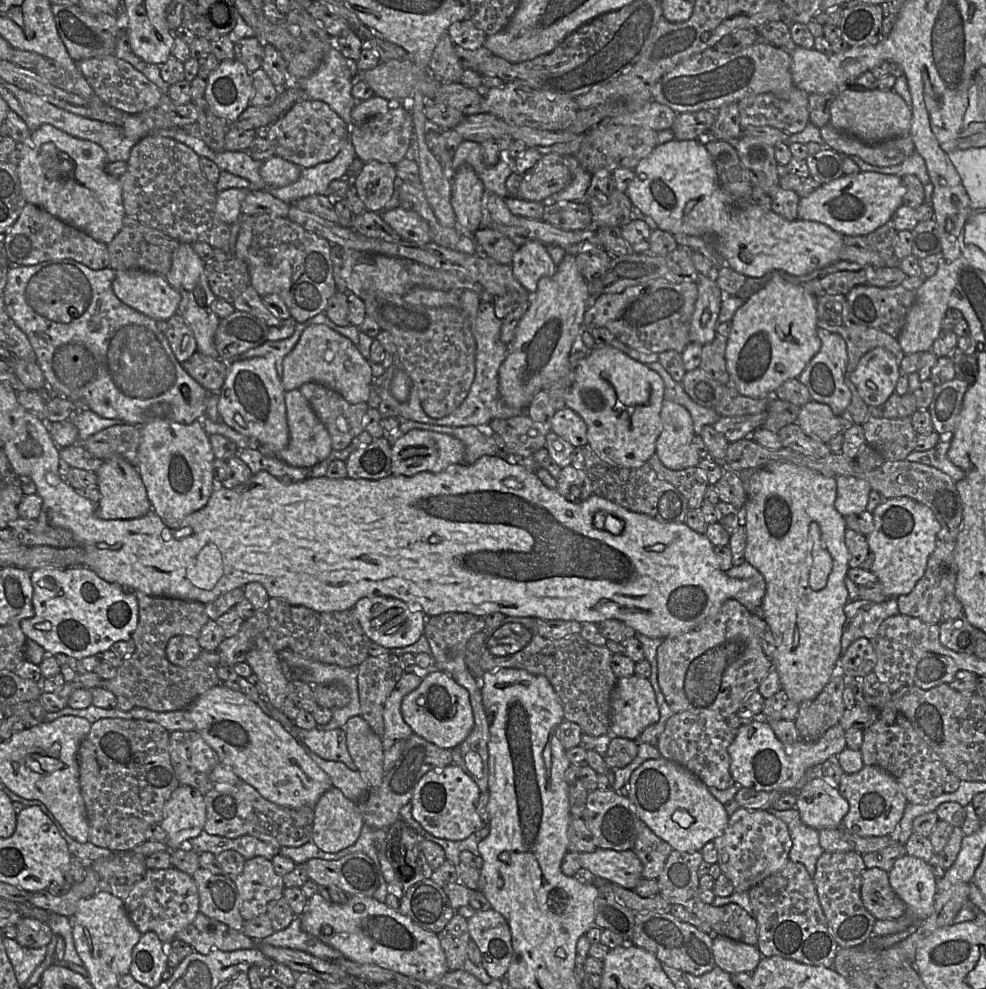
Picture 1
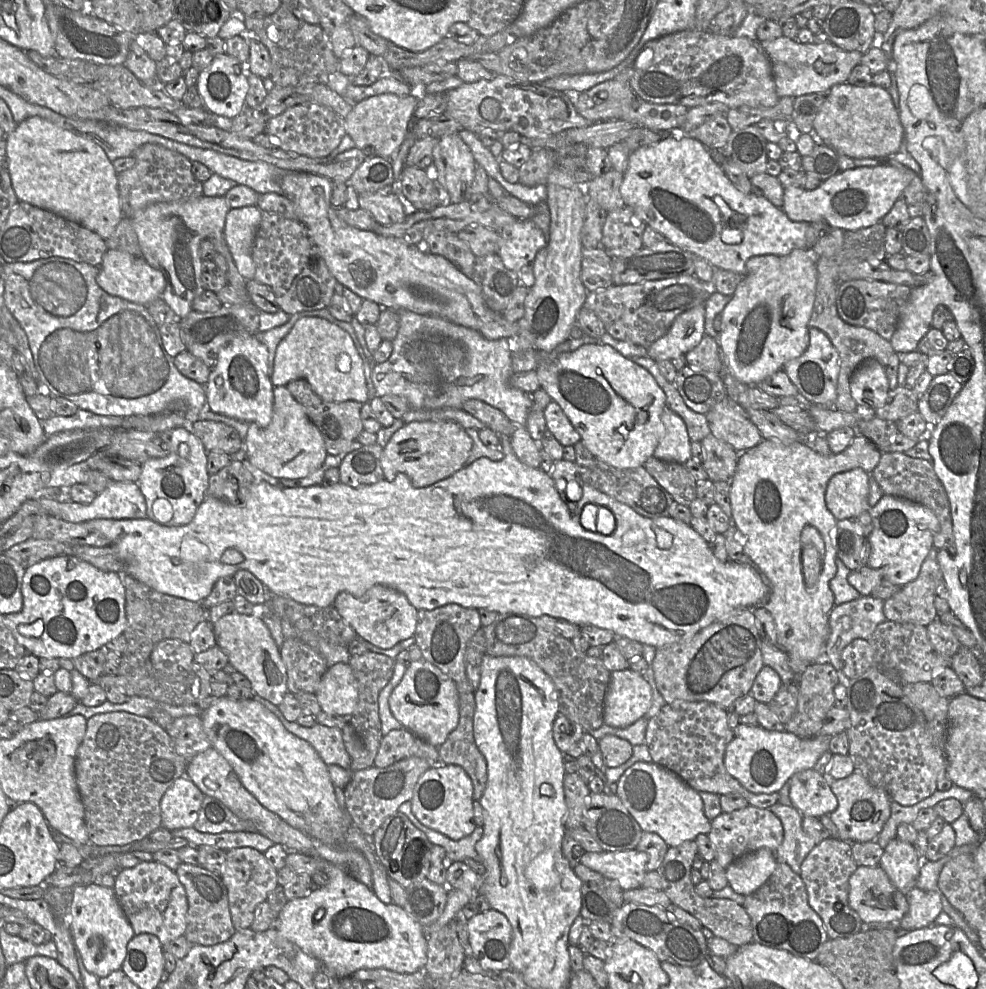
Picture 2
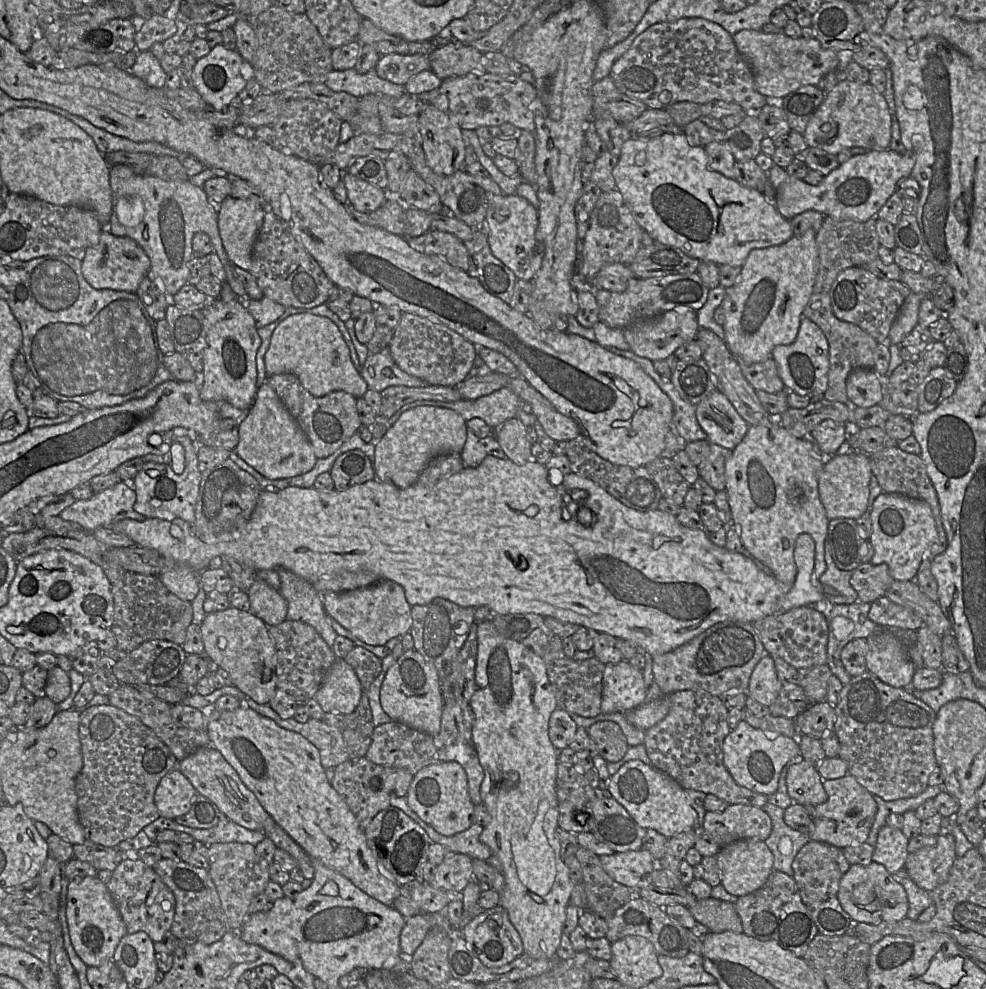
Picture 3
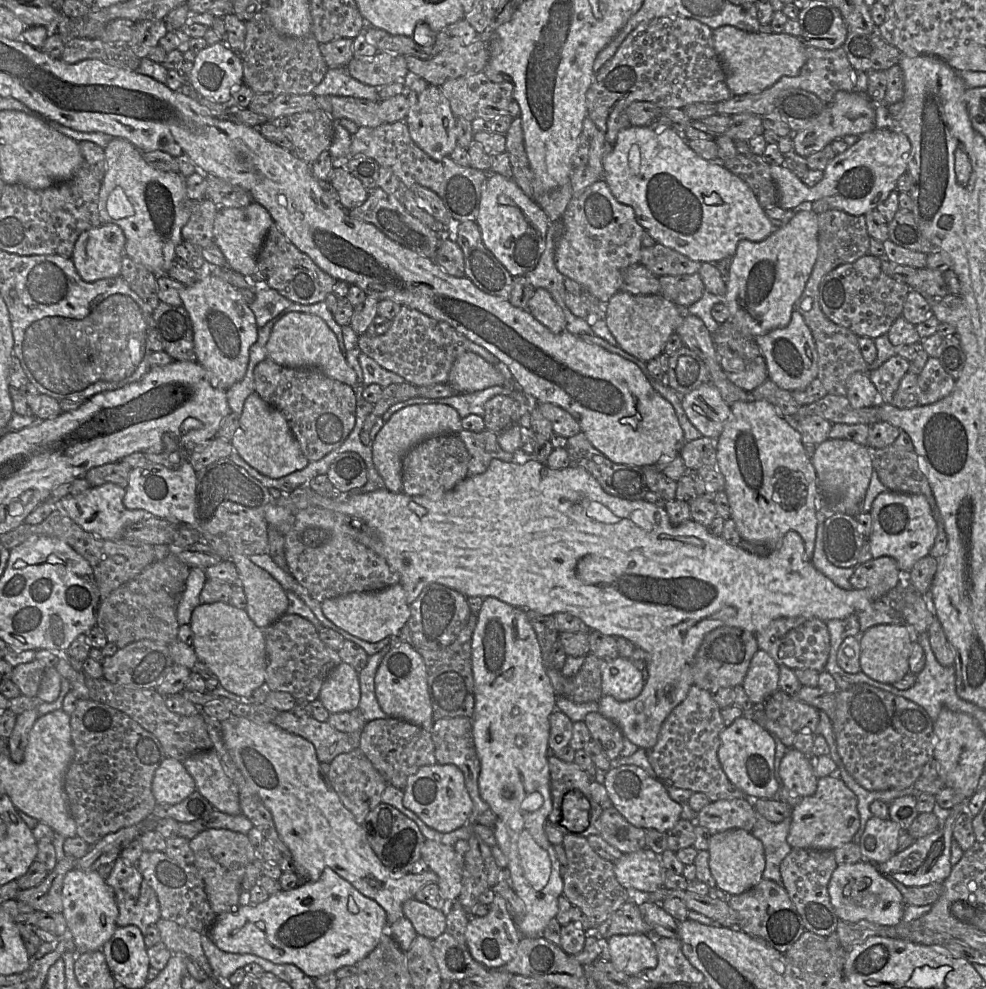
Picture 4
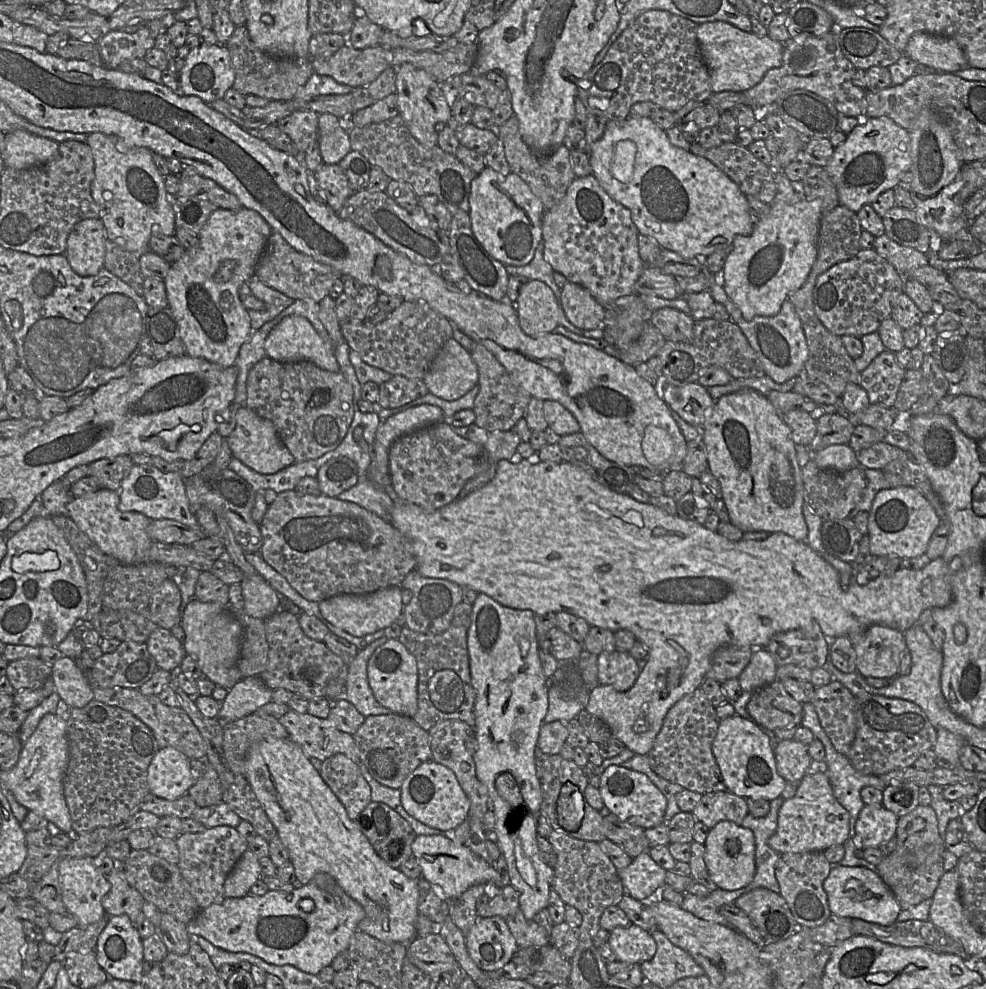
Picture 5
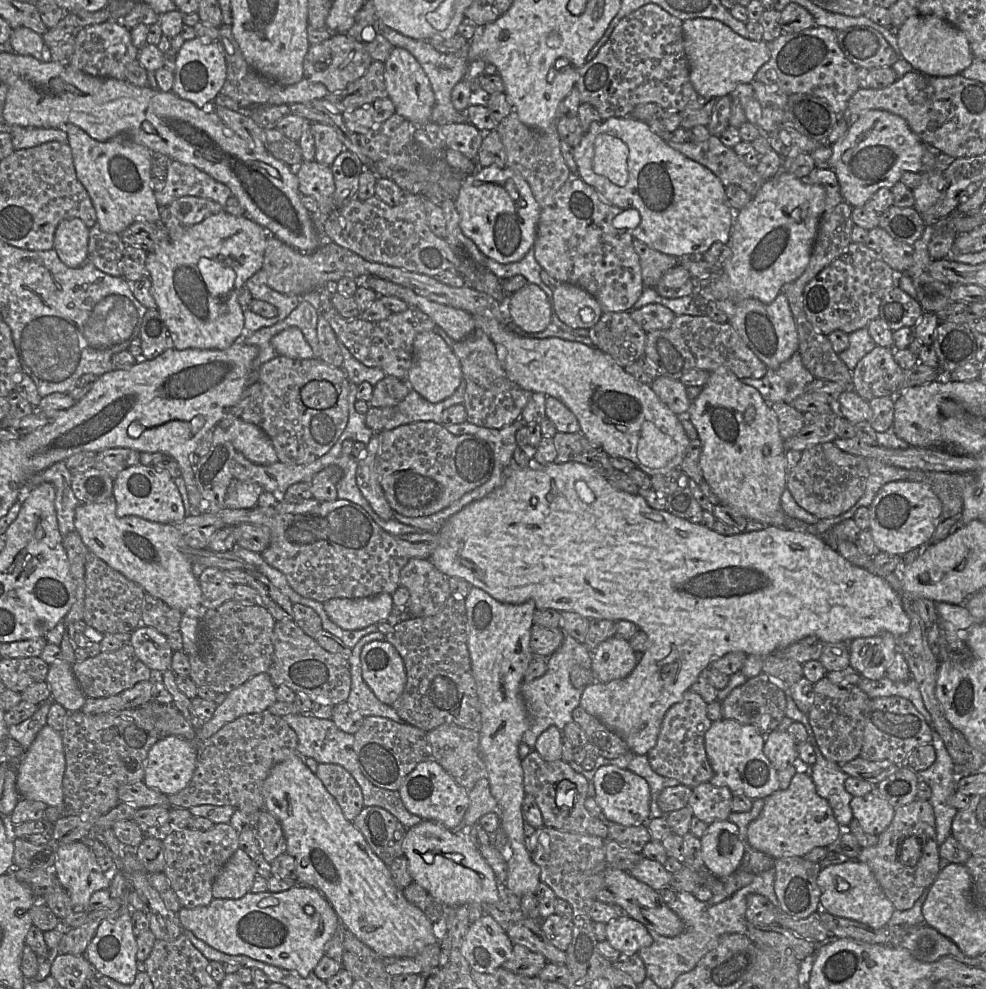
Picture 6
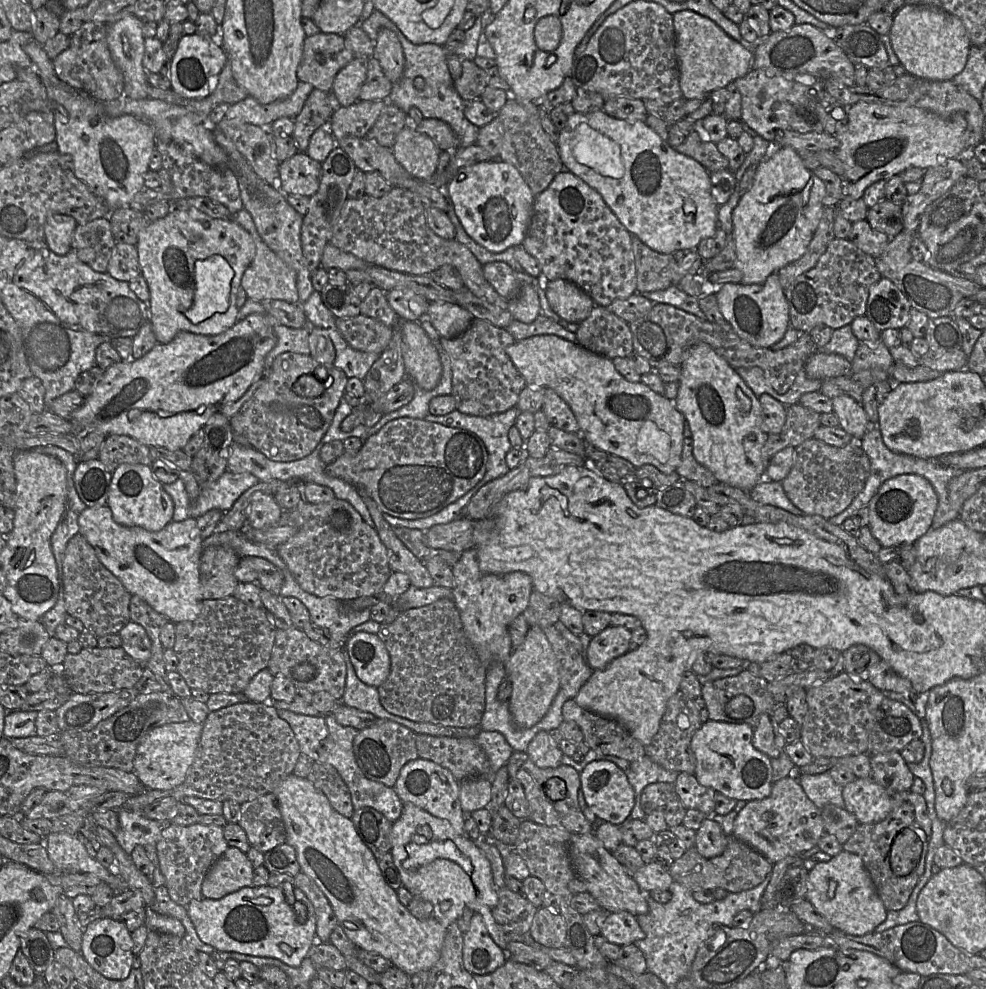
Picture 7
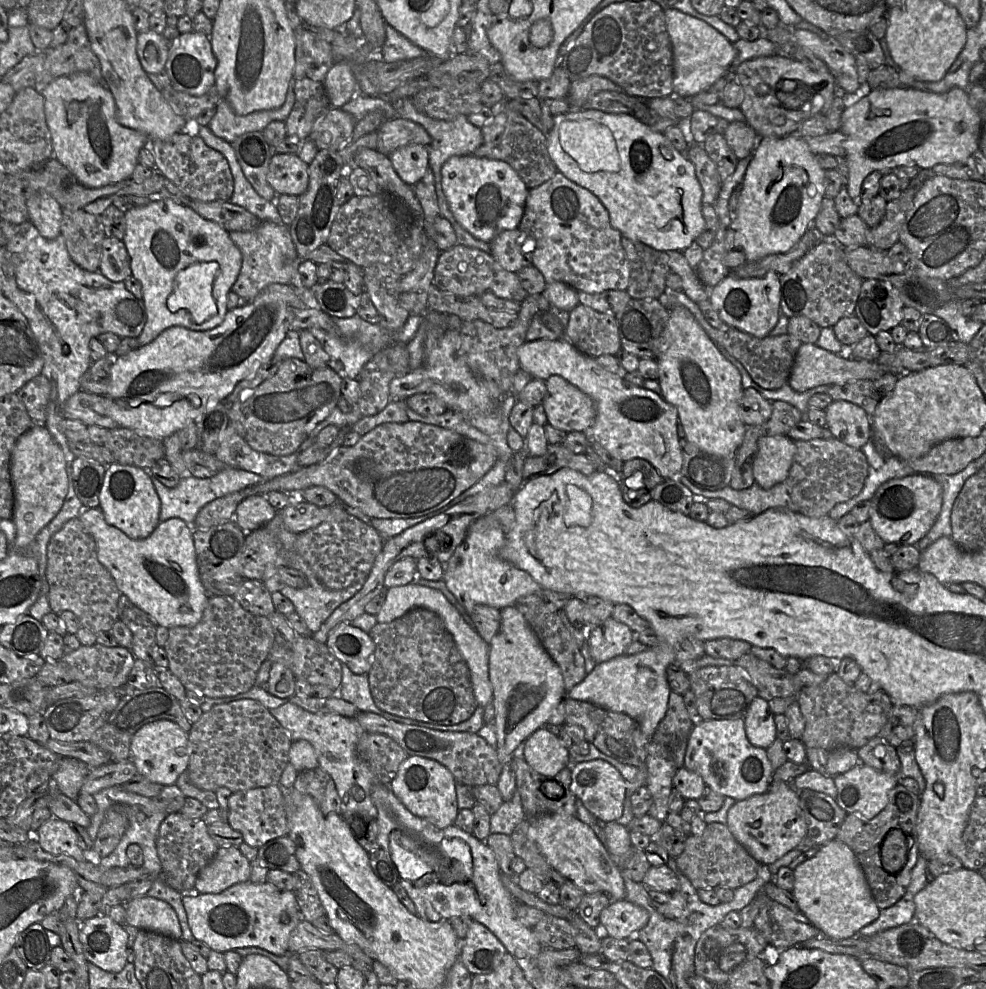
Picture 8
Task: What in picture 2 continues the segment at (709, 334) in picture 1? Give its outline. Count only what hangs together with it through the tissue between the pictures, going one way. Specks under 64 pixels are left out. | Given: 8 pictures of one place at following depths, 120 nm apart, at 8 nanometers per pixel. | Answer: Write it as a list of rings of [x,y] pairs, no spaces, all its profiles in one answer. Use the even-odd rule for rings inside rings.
[[[700,304],[679,314],[667,333],[653,342],[647,356],[659,360],[672,360],[695,348],[705,335],[705,304]]]

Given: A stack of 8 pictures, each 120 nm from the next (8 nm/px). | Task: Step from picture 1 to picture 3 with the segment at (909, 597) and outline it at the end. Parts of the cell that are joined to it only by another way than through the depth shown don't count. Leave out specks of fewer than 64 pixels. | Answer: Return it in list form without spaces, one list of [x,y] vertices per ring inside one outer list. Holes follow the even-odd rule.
[[[885,596],[871,603],[868,617],[878,626],[886,628],[917,631],[924,625],[923,620],[913,610],[898,605]]]

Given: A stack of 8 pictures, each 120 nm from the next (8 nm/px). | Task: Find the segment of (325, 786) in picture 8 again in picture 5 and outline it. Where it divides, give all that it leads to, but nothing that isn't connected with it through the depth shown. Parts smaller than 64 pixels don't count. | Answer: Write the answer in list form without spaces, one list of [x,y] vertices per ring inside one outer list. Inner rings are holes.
[[[336,754],[322,762],[319,772],[345,807],[353,821],[359,817],[371,801],[371,788],[360,768],[343,754]]]

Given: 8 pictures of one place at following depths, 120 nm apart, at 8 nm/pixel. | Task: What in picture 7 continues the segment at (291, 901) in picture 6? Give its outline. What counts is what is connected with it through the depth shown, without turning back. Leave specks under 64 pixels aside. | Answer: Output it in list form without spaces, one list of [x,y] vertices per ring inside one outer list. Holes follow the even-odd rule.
[[[296,886],[292,895],[294,902],[289,903],[281,888],[243,887],[218,900],[192,900],[186,908],[199,939],[217,951],[275,958],[298,967],[317,942],[316,914],[311,901]]]

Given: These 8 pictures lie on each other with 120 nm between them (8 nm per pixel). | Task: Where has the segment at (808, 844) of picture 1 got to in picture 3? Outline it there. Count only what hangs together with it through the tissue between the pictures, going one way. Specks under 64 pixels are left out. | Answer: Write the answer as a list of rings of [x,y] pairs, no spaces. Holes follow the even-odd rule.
[[[766,804],[762,809],[772,820],[771,834],[764,843],[773,854],[773,870],[784,872],[793,878],[793,860],[799,850],[810,841],[810,838],[785,823],[784,809],[773,804]]]

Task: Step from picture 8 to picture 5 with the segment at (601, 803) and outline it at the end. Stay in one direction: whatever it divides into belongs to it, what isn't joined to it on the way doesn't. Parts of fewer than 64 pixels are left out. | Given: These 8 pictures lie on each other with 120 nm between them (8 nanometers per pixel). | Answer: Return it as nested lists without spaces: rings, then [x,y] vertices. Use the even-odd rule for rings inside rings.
[[[611,765],[600,775],[599,790],[605,810],[621,821],[643,829],[657,827],[664,823],[667,799],[646,774],[622,765]]]

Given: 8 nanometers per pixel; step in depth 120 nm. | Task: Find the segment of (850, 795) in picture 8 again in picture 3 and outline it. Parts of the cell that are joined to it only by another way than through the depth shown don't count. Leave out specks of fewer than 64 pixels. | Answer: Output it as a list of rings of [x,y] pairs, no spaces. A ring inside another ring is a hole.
[[[883,826],[877,836],[872,861],[883,865],[891,875],[895,875],[904,869],[909,855],[908,840],[900,829]]]

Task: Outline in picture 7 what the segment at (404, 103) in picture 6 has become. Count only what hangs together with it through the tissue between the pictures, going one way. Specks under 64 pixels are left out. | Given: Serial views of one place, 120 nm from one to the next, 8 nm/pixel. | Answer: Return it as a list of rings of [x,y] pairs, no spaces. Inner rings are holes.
[[[390,29],[379,30],[373,56],[379,61],[385,76],[392,84],[401,78],[405,56],[398,38]]]

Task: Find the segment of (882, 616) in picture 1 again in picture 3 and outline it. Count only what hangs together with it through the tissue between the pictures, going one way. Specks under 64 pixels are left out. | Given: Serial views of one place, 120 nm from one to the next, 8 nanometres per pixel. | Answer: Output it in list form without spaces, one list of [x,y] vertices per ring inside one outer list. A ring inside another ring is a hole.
[[[856,601],[833,605],[824,613],[828,624],[827,665],[843,685],[852,678],[841,661],[843,648],[856,638],[866,639],[879,627],[868,617],[870,608],[871,603]]]

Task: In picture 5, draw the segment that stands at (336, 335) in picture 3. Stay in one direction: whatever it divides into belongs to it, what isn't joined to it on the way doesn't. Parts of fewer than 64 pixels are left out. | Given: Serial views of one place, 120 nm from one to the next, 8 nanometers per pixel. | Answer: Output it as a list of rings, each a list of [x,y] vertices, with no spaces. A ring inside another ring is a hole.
[[[300,316],[283,318],[267,335],[264,349],[275,361],[309,361],[329,372],[340,371],[334,350],[328,350],[311,323]]]

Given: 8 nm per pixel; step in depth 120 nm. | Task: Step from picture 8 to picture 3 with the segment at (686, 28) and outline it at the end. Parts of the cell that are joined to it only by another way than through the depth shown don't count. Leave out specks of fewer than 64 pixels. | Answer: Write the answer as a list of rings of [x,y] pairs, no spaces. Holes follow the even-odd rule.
[[[741,30],[732,36],[738,52],[746,59],[752,69],[757,91],[769,99],[783,99],[802,86],[817,86],[825,75],[835,71],[840,65],[838,52],[823,48],[820,41],[814,38],[792,38],[783,32],[765,34],[762,31],[753,30]]]

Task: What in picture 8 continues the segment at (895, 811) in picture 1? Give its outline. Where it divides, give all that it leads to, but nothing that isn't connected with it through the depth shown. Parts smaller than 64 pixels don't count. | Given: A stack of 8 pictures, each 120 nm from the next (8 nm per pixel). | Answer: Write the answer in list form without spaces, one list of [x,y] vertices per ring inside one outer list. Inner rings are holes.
[[[771,782],[765,793],[736,801],[728,810],[726,826],[736,841],[761,865],[773,864],[787,852],[796,849],[807,836],[798,791],[786,782]]]

